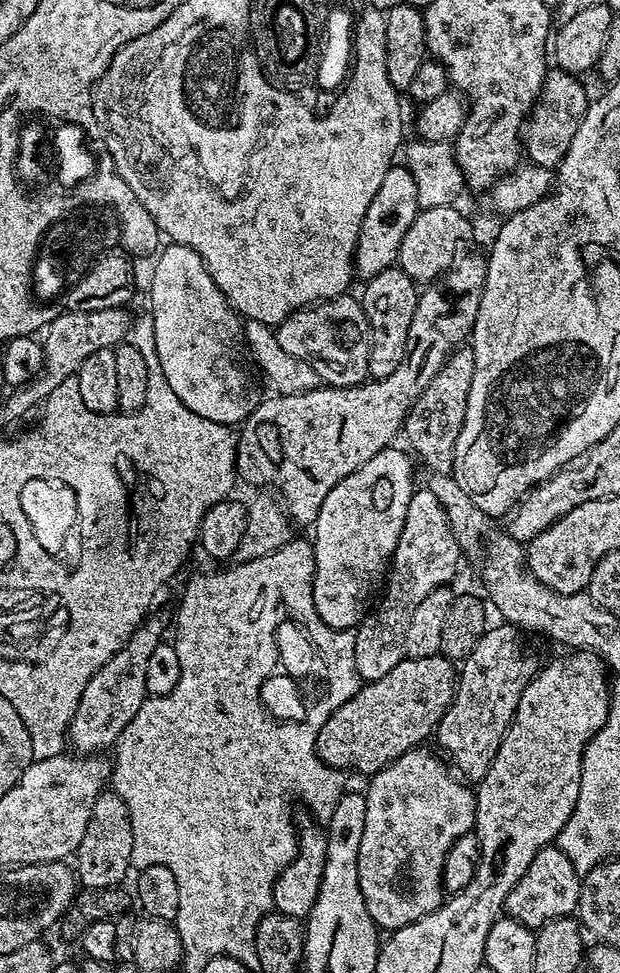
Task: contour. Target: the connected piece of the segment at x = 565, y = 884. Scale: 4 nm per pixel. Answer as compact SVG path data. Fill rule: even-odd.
M558 846L538 850L534 862L526 866L526 874L518 878L518 882L504 899L503 911L507 919L517 920L530 929L538 930L546 926L546 922L573 915L577 911L581 879L581 873L574 870L570 858L566 858L566 854L562 854Z

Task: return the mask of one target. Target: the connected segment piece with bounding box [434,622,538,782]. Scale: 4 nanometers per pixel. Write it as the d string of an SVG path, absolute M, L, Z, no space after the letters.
M503 622L497 625L489 627L472 655L462 661L456 697L434 733L435 739L440 739L441 746L452 755L451 763L472 782L479 782L490 770L494 754L498 754L498 746L512 725L522 690L526 690L538 671L538 663L520 637L521 629Z

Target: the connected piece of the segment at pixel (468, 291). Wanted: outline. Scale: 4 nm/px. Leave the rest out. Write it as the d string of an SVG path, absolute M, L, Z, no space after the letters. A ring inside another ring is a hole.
M483 255L467 256L453 264L443 276L431 281L425 287L428 288L425 292L423 289L419 293L414 322L408 335L408 355L404 357L404 362L398 366L398 370L390 374L390 378L382 378L379 382L365 382L355 388L321 386L302 394L272 394L269 400L268 397L261 399L238 432L236 472L239 479L249 480L252 484L273 484L286 505L289 517L297 525L315 525L330 490L347 475L365 466L366 462L383 448L389 447L395 441L392 439L396 435L401 435L408 412L422 394L422 390L430 386L434 374L442 370L449 356L471 337L472 327L478 318L478 306L484 293L486 260Z

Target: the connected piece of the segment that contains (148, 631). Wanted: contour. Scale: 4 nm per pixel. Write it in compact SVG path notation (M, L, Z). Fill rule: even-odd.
M160 616L145 619L134 630L134 634L110 659L107 660L86 682L86 690L82 690L82 698L78 702L78 710L74 710L72 724L68 727L67 739L77 753L96 754L100 748L111 749L119 740L122 730L130 726L134 714L142 706L148 696L146 690L146 665L150 662L150 654L165 639L164 620Z

